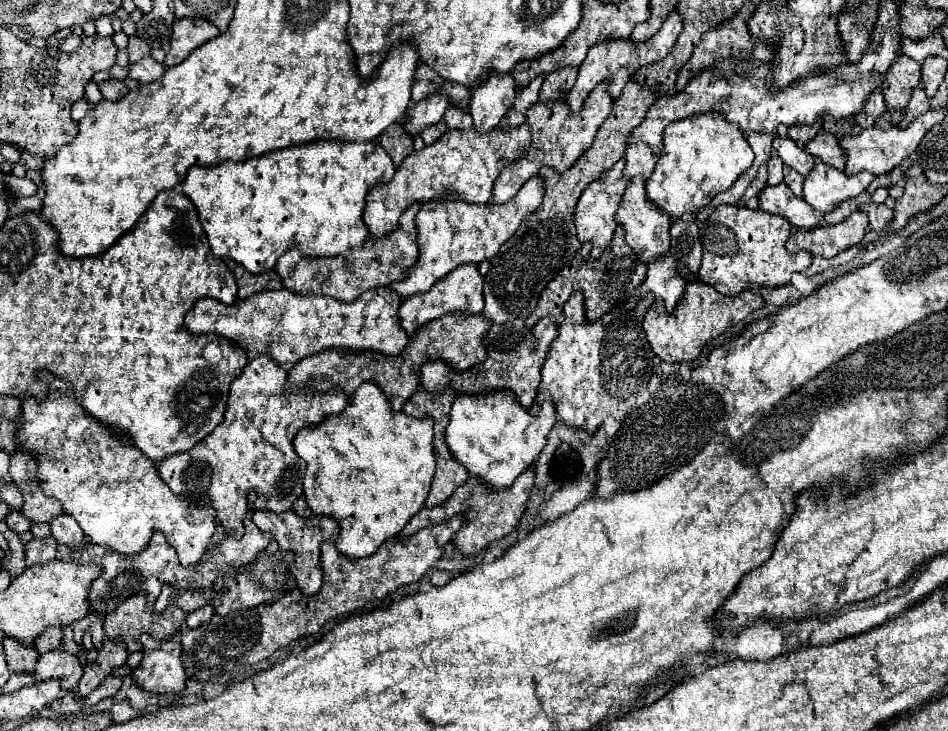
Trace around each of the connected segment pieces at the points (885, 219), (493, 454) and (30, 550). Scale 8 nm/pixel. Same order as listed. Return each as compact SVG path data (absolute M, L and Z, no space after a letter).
M862 204L860 210L864 210L870 218L870 230L882 230L894 216L894 212L890 208L886 208L884 204Z
M488 392L486 396L456 396L450 410L450 424L446 428L446 444L470 476L476 476L490 490L504 490L514 484L514 480L532 466L556 424L554 404L542 406L538 416L530 416L522 408L512 392Z
M44 538L44 540L30 540L24 546L24 558L26 558L26 568L36 566L36 564L46 564L54 560L56 554L56 540L54 538Z

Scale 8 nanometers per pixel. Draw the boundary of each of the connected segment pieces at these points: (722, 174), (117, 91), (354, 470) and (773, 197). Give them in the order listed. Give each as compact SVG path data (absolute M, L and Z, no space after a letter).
M708 112L672 122L664 130L664 150L660 160L652 176L646 180L646 198L670 218L680 218L686 212L696 214L708 206L716 194L728 190L752 162L752 148L744 134L740 134L740 128L728 124L720 114Z
M110 78L106 82L100 82L98 88L100 88L100 92L102 92L102 96L106 100L120 100L122 96L128 94L128 88L124 86L124 82L120 82L116 78Z
M360 384L346 408L332 418L326 418L316 428L304 428L294 438L296 454L306 462L304 498L316 516L328 516L338 522L340 532L336 548L348 558L372 556L386 540L394 538L408 520L424 508L430 482L434 476L434 422L418 420L402 412L394 412L376 384Z
M782 182L778 186L766 186L758 196L758 208L776 216L786 218L792 226L802 230L828 226L828 216L816 212L802 198L794 196L792 190Z

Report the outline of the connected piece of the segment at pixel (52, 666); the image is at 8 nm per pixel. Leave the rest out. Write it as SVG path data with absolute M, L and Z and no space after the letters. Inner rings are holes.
M60 648L60 650L46 652L44 656L38 658L34 676L38 682L54 678L60 682L62 690L74 690L80 682L82 666L76 656L72 656Z

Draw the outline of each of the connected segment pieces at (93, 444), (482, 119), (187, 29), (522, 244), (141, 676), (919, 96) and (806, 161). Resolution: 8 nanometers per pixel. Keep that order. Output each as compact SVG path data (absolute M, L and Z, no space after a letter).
M40 370L36 376L38 380L46 382L48 396L44 400L26 398L22 402L22 426L16 432L16 438L20 442L20 448L36 456L38 480L42 484L40 486L42 492L48 498L56 498L62 504L62 512L72 516L78 522L78 526L84 530L84 534L90 538L90 542L94 544L112 548L118 554L138 554L142 552L142 548L146 548L152 534L160 530L166 536L168 544L178 550L180 564L194 566L206 552L210 538L216 530L214 510L206 506L194 508L190 506L190 502L172 494L172 490L160 480L156 466L142 452L138 452L128 438L120 440L118 434L114 434L112 430L104 428L104 424L88 416L84 408L74 400L74 392L64 380L56 376L52 378L48 370Z
M492 74L480 86L472 88L470 116L476 132L494 130L500 120L508 114L516 98L516 88L510 74Z
M180 18L180 20L176 20L174 34L170 40L170 52L166 54L164 64L168 68L180 64L182 60L186 60L192 54L192 50L196 50L204 42L216 38L218 34L220 34L218 28L204 18Z
M630 80L624 86L620 98L612 104L610 116L598 128L592 148L588 148L584 156L568 172L558 174L552 168L540 168L538 176L544 180L544 188L546 188L542 206L520 224L512 240L508 240L500 248L498 256L490 260L490 270L484 276L486 306L482 310L482 316L486 320L490 320L492 324L504 324L516 318L526 320L530 312L536 308L538 298L546 288L546 284L576 256L576 252L582 246L576 240L576 228L572 220L578 196L584 192L584 188L590 182L600 178L602 172L606 172L618 160L624 158L626 138L636 126L640 126L640 122L646 116L646 110L654 104L652 94L654 92L642 90L640 84L634 84L634 80Z
M148 634L140 636L142 662L130 674L138 688L154 694L178 694L186 686L186 674L180 664L180 634L170 640L158 642Z
M916 88L912 92L912 98L910 98L910 104L906 106L906 112L904 112L904 120L900 122L900 128L906 128L916 116L924 114L926 110L930 108L930 100L926 96L926 92L922 88Z
M776 138L774 140L774 148L776 148L776 152L778 152L778 156L782 158L782 162L786 164L786 166L790 166L790 168L794 168L796 172L800 172L800 174L808 174L812 168L814 168L814 164L816 164L816 160L810 156L810 154L806 154L794 140L790 140L790 138Z

